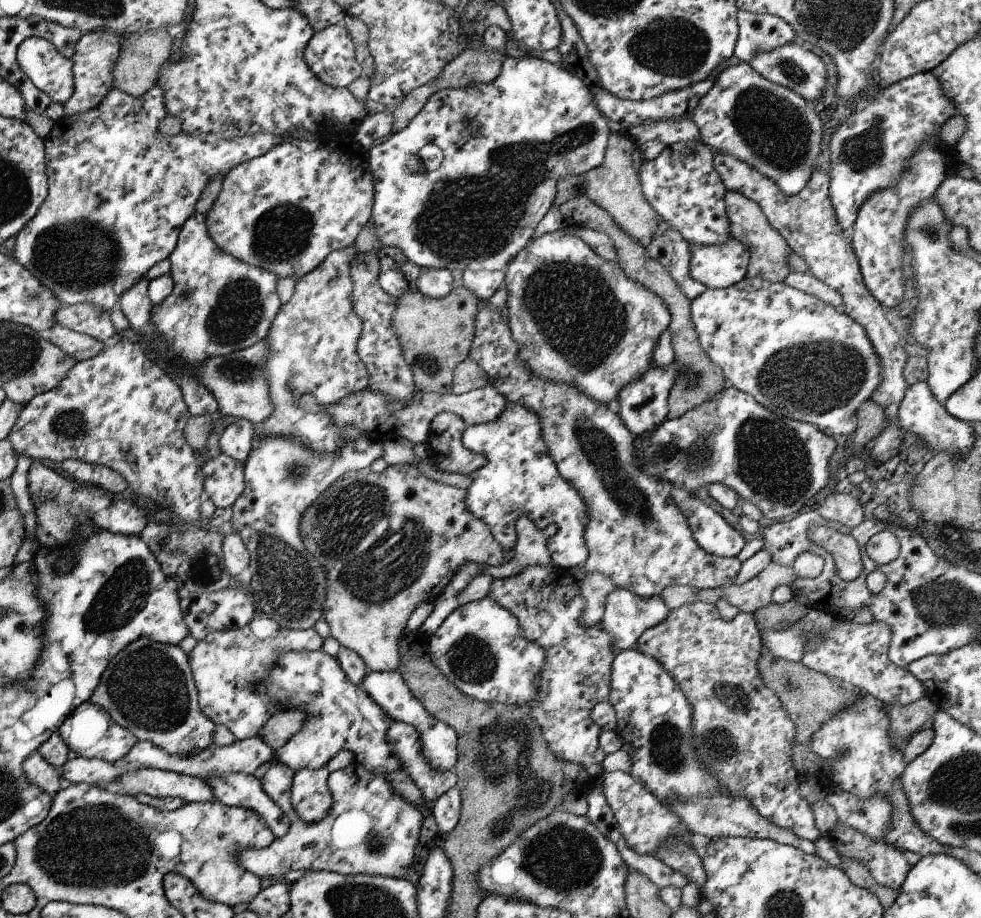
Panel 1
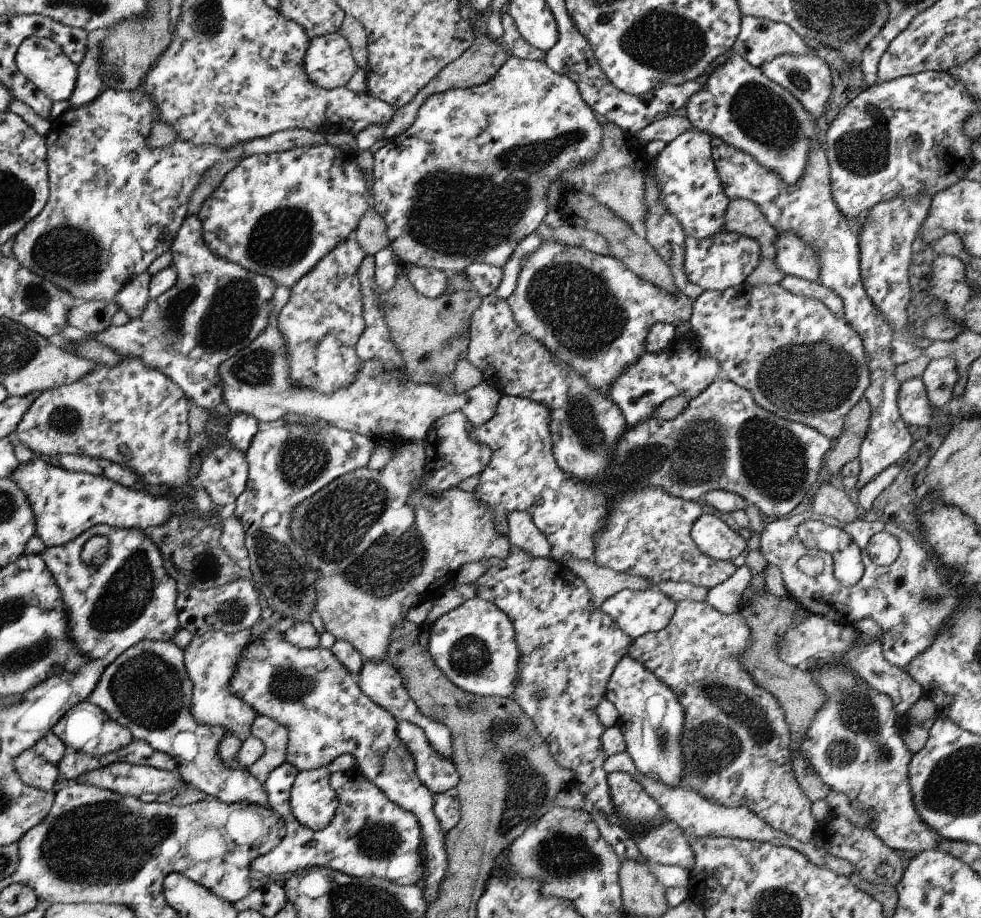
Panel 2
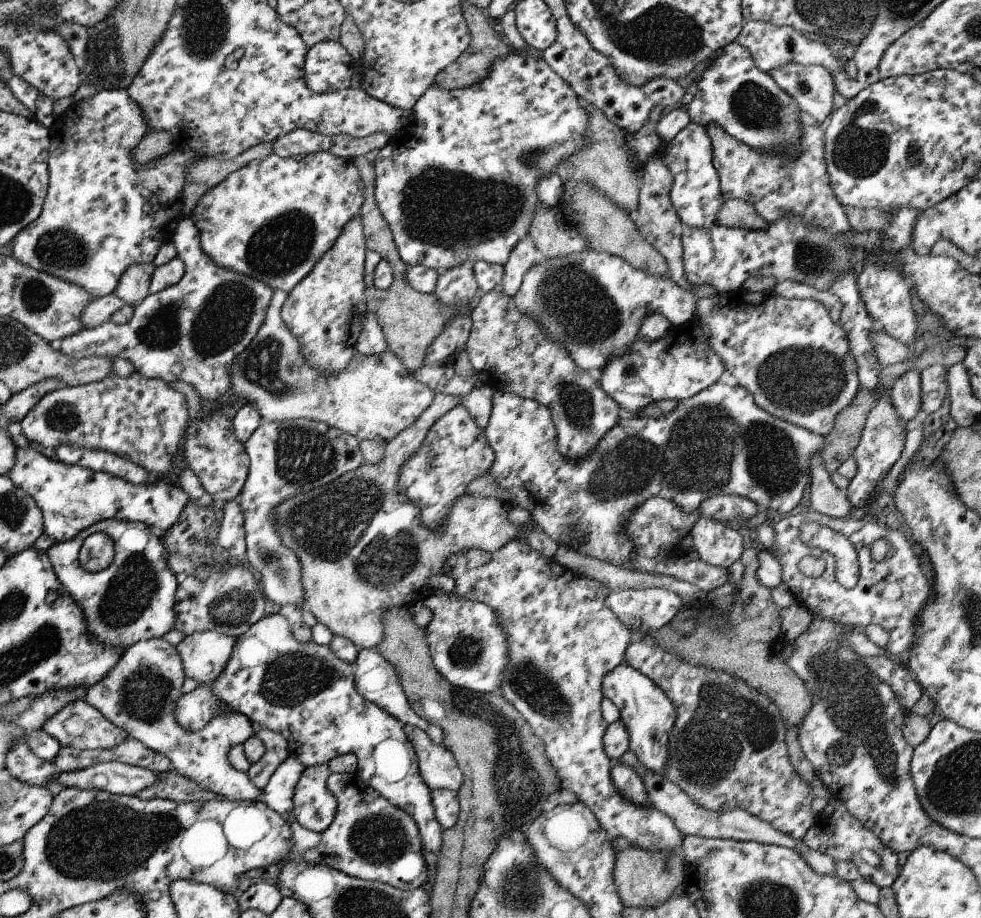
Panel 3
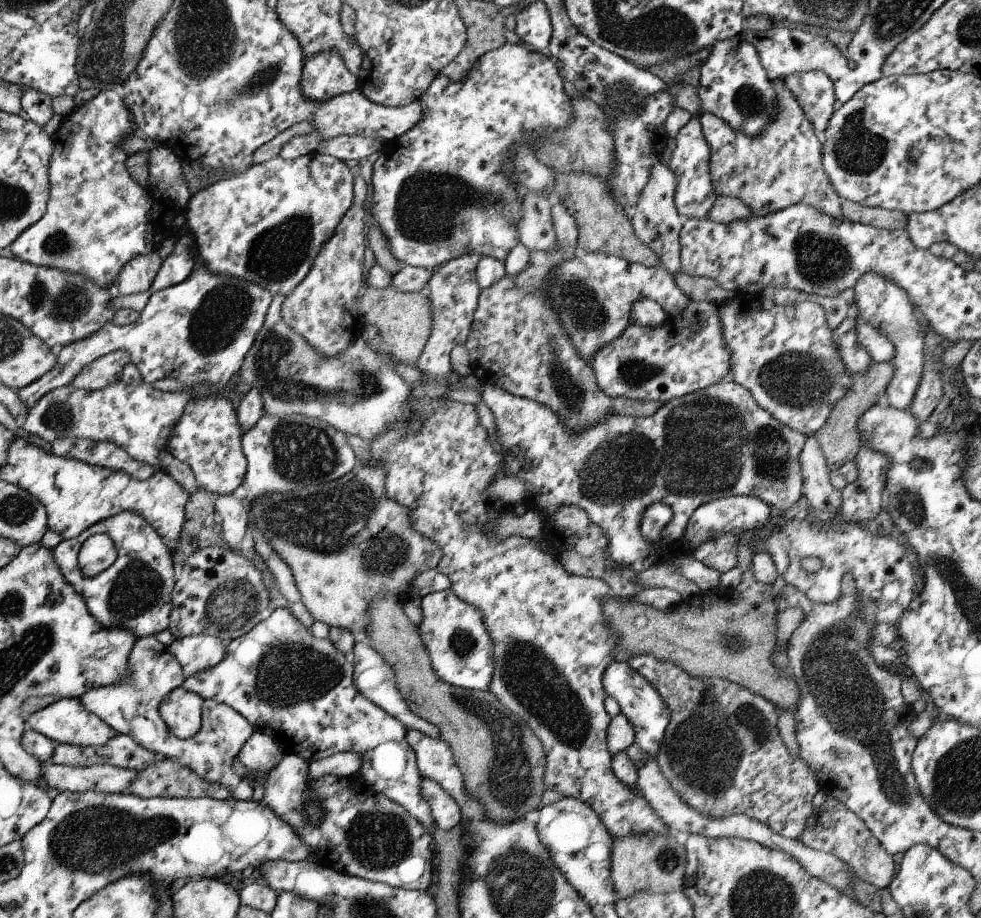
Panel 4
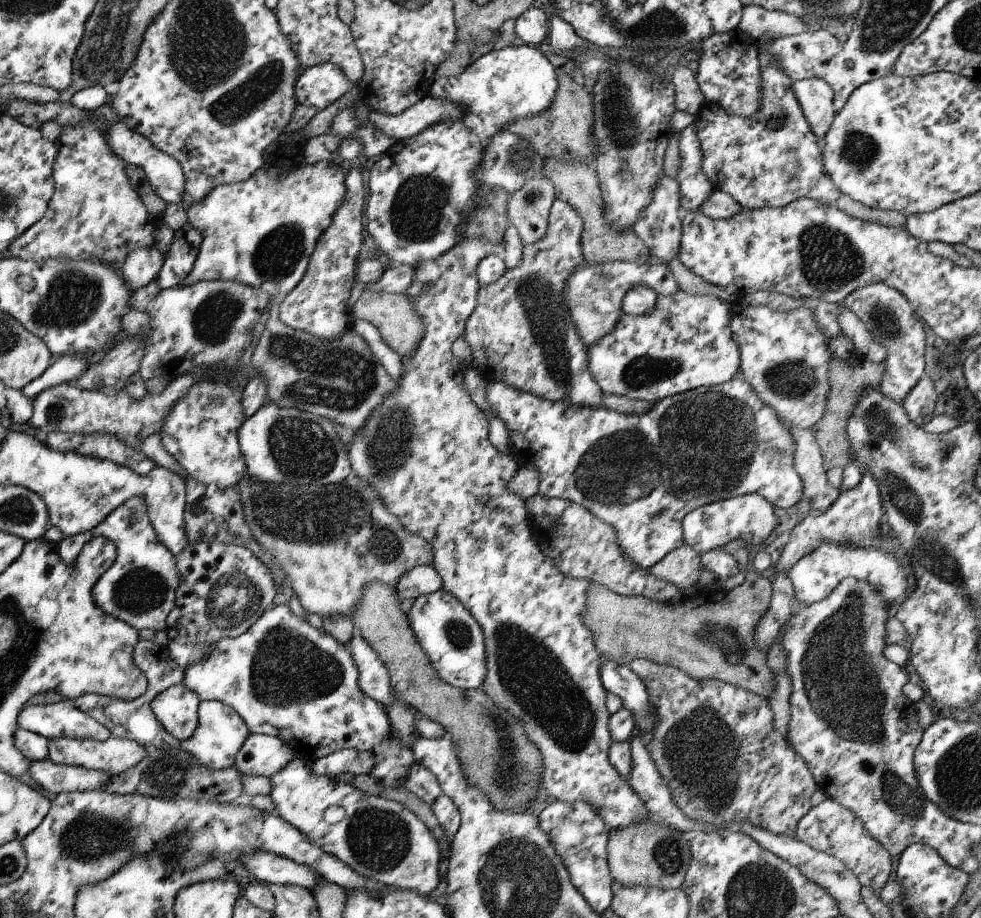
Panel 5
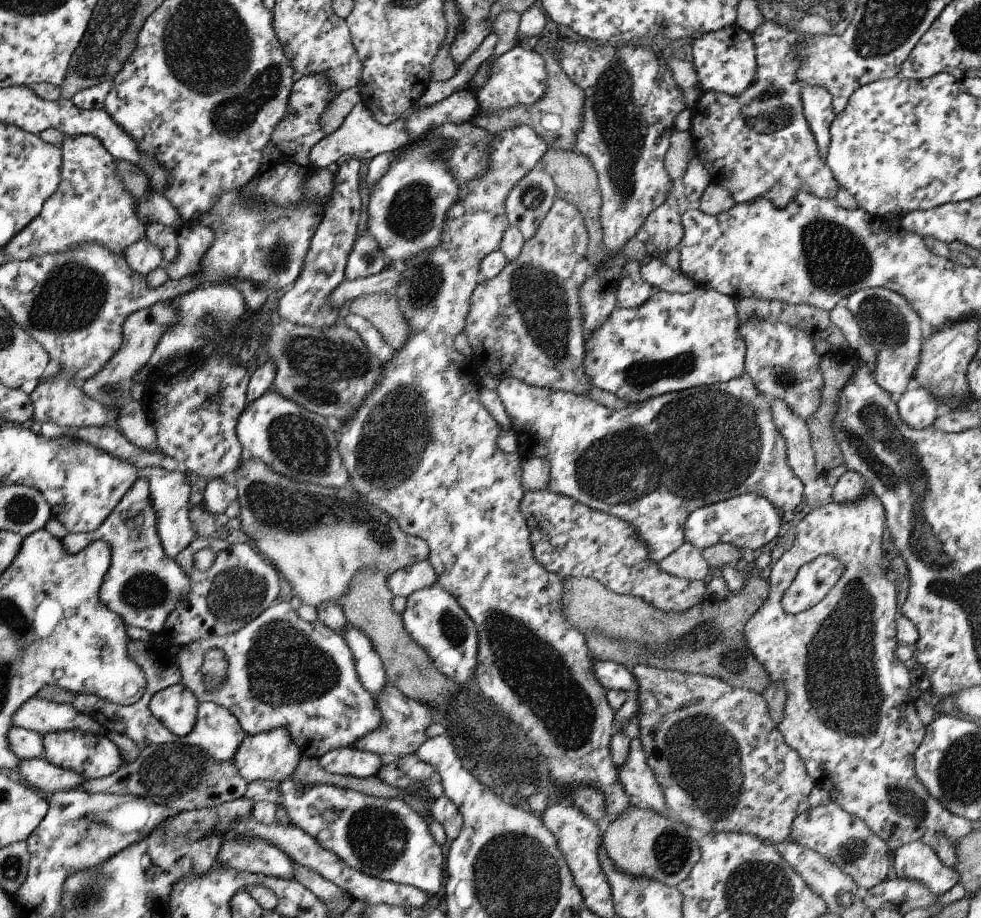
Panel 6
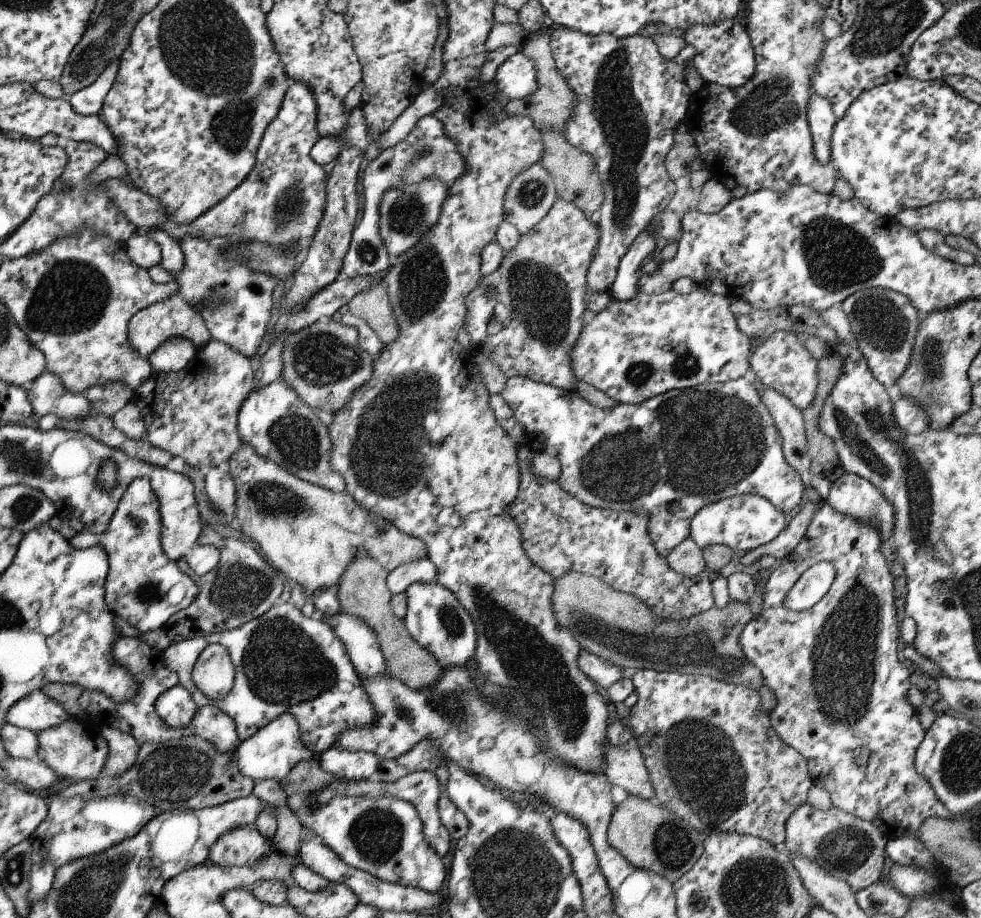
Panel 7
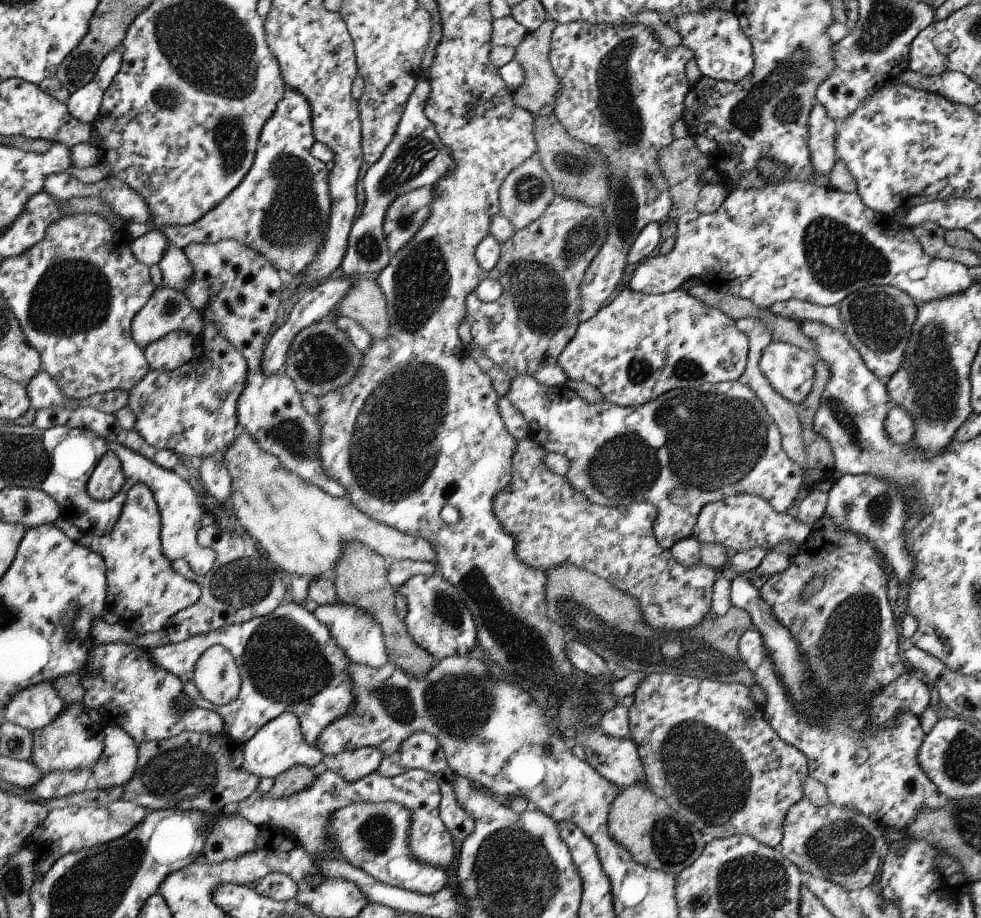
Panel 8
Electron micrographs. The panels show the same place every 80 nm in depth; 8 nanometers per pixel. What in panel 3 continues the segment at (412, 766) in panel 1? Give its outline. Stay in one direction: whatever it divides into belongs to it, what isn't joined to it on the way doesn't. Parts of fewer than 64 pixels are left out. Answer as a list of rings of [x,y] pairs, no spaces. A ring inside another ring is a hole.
[[[404,725],[407,739],[417,754],[419,773],[431,789],[450,789],[458,794],[463,786],[463,771],[446,745],[436,743],[423,729]]]

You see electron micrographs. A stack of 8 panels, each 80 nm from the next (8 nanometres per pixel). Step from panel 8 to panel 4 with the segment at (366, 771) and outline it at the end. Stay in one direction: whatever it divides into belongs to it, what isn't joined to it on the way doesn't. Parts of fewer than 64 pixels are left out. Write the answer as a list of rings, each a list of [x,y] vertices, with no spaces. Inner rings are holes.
[[[342,751],[309,763],[309,781],[326,775],[357,776],[362,766],[363,758],[358,753]]]

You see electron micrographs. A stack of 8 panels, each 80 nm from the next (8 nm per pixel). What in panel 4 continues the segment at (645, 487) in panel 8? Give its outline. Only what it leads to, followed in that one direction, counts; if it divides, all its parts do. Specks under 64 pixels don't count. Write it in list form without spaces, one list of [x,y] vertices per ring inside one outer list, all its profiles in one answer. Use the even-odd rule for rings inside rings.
[[[720,381],[708,388],[665,400],[649,417],[626,417],[610,412],[579,431],[571,431],[549,406],[494,384],[484,385],[482,395],[495,416],[498,452],[505,458],[506,476],[518,476],[530,483],[528,505],[546,516],[556,512],[560,505],[583,508],[592,522],[606,533],[611,559],[637,573],[657,564],[659,553],[667,545],[682,542],[688,519],[701,504],[730,495],[746,495],[761,498],[770,507],[786,511],[803,495],[799,454],[807,436],[776,420],[754,400],[745,386],[736,381]],[[654,503],[664,503],[673,512],[656,544],[646,540],[641,533],[643,514]]]

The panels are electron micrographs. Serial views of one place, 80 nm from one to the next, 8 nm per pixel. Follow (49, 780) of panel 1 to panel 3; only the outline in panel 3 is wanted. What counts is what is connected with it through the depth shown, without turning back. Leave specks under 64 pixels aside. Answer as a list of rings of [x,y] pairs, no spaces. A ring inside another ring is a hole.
[[[20,739],[7,753],[6,765],[11,775],[18,780],[43,787],[58,771],[53,761],[40,760],[40,757],[28,748],[24,739]]]

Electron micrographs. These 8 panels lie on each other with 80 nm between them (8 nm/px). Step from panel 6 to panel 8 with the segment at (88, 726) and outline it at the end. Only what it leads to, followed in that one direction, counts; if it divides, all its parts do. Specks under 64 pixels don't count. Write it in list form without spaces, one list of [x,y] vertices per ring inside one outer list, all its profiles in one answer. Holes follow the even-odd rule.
[[[53,680],[23,688],[3,708],[3,720],[34,730],[50,724],[64,709]]]

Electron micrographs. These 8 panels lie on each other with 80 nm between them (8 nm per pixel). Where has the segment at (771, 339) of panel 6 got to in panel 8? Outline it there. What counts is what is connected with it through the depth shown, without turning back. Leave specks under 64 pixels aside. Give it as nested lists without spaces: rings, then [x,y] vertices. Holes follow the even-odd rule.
[[[772,341],[762,351],[759,367],[780,396],[798,406],[812,390],[815,363],[812,352]]]

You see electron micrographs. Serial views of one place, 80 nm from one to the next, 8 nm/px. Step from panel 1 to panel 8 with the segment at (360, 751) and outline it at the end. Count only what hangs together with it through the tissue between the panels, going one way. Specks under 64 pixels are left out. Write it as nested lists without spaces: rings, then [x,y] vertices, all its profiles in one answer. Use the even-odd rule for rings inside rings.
[[[296,601],[281,604],[270,615],[256,617],[245,623],[233,624],[230,627],[222,627],[218,630],[197,634],[179,643],[168,643],[162,647],[147,649],[151,661],[168,672],[175,673],[183,681],[186,698],[196,707],[209,708],[223,717],[226,736],[245,744],[257,734],[272,719],[278,718],[284,713],[294,713],[299,720],[304,740],[315,746],[319,732],[326,730],[328,724],[333,723],[336,717],[344,716],[354,706],[355,695],[352,692],[351,677],[347,673],[350,660],[338,645],[330,629],[321,621],[314,612],[309,612]],[[215,645],[227,648],[235,658],[242,677],[241,692],[236,699],[227,705],[211,706],[207,700],[201,697],[195,684],[195,667],[200,655]]]

